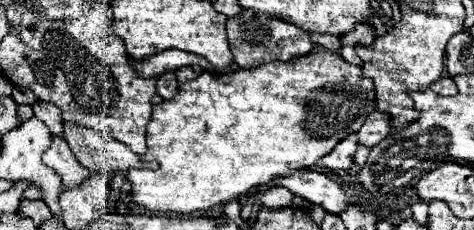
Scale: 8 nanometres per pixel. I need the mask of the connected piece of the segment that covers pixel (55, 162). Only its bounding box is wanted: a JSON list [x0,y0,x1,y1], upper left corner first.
[44,137,88,187]

